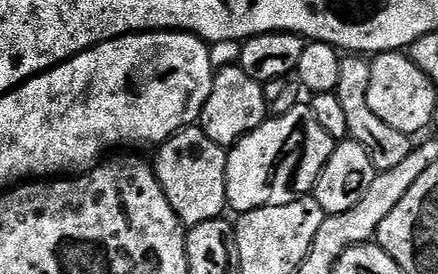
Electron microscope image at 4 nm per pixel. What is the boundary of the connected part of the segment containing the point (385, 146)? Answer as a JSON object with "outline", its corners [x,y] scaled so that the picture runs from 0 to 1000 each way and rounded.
{"outline":[[[785,208],[776,219],[772,252],[772,310],[765,347],[781,383],[790,423],[790,445],[799,456],[795,504],[817,515],[826,544],[845,566],[845,588],[854,602],[858,628],[881,617],[900,617],[900,602],[927,588],[927,573],[938,558],[945,522],[927,485],[909,485],[909,471],[890,471],[881,442],[868,438],[845,398],[845,380],[836,372],[836,310],[845,303],[845,226],[831,208]]]}

